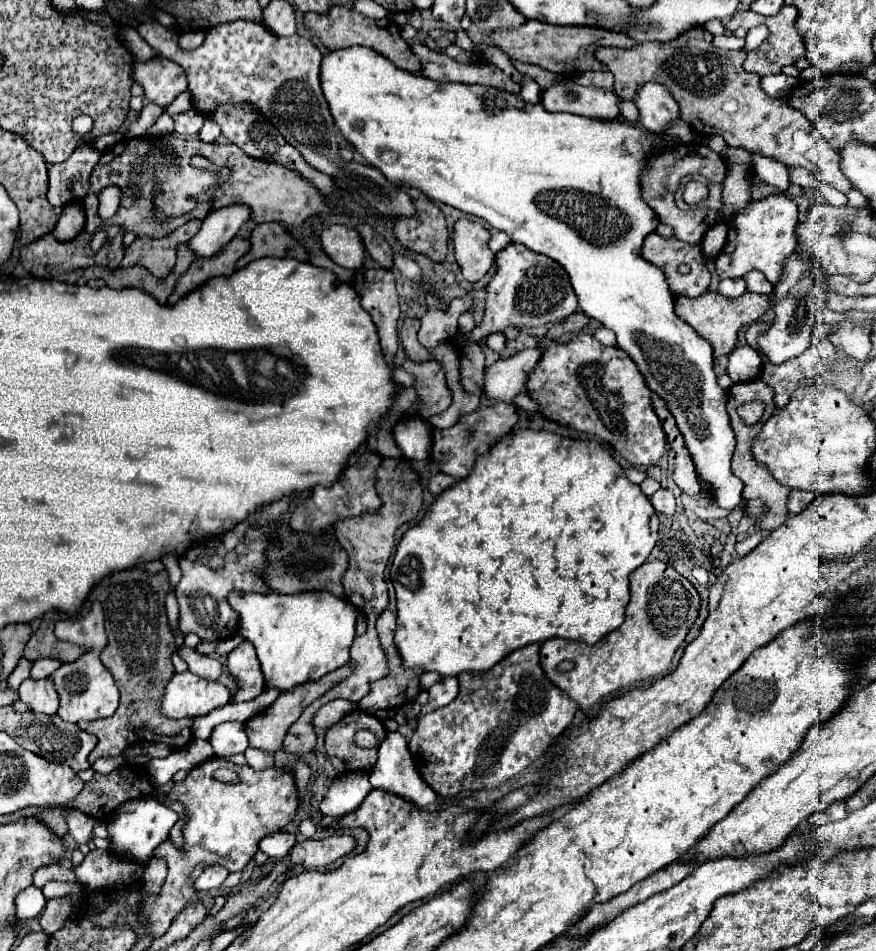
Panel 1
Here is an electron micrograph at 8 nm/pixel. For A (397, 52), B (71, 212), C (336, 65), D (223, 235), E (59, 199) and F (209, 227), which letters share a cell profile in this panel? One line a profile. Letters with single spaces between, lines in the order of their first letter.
A
B
C
D F
E

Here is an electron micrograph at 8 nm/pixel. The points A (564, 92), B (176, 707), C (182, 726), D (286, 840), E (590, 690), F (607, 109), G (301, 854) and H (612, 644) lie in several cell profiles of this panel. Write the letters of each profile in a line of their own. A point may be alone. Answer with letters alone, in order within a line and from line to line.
A F
B
C
D
E H
G

